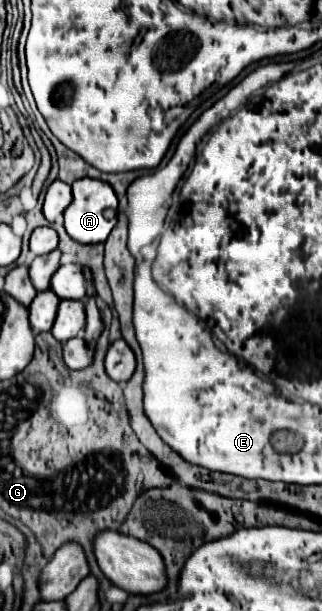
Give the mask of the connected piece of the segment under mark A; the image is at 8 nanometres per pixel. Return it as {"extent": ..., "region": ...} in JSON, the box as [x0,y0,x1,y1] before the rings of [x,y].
{"extent":[65,178,117,244],"region":[[[81,178],[73,182],[73,202],[65,210],[65,230],[67,234],[81,244],[101,244],[107,240],[111,230],[117,224],[117,196],[113,188],[103,180]]]}

